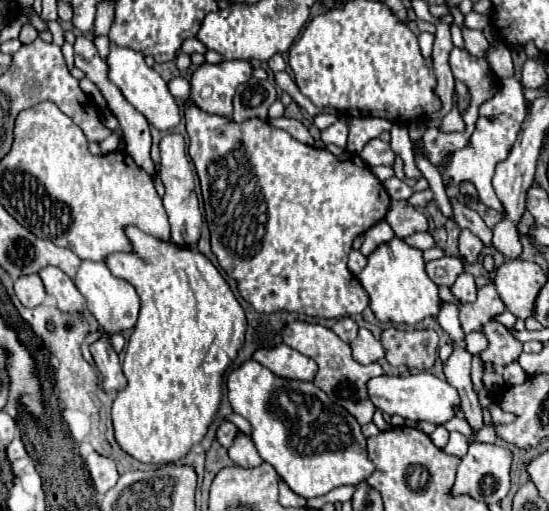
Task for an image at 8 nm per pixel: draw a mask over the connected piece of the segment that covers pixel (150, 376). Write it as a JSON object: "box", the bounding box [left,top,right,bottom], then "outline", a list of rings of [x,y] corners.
{"box":[105,226,245,464],"outline":[[[125,226],[125,236],[133,250],[109,254],[105,264],[113,276],[127,280],[137,290],[141,298],[139,322],[145,318],[147,322],[143,320],[143,324],[147,326],[135,326],[127,344],[123,360],[127,386],[113,402],[113,430],[121,450],[135,460],[143,464],[165,464],[181,460],[189,452],[191,444],[205,438],[213,416],[219,410],[223,374],[243,346],[245,312],[223,274],[205,254],[193,248],[177,248],[177,244],[149,236],[137,226]]]}

